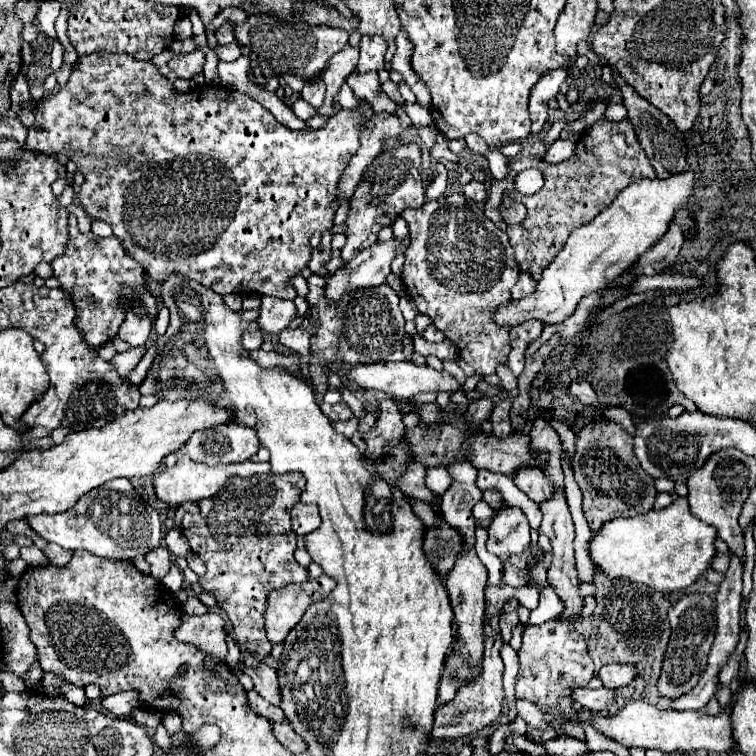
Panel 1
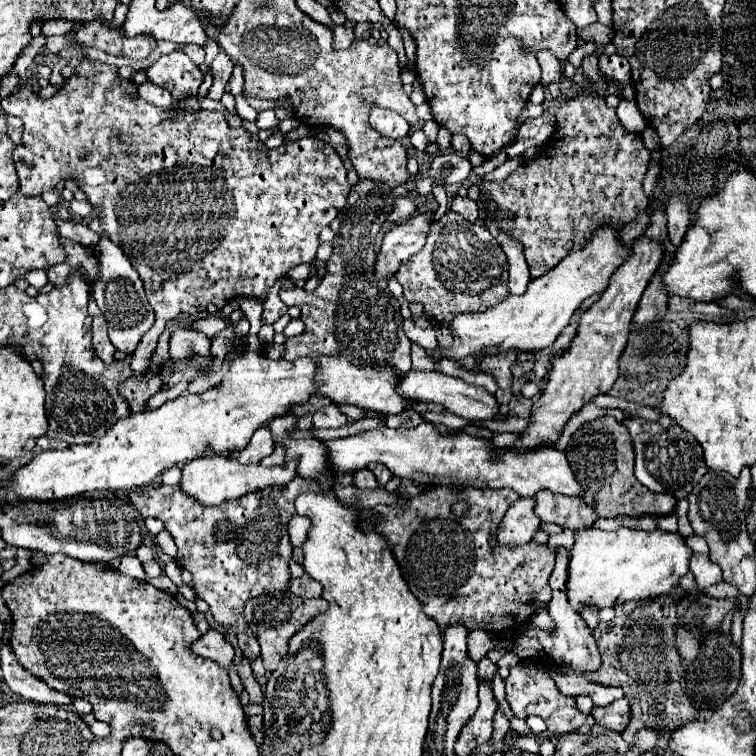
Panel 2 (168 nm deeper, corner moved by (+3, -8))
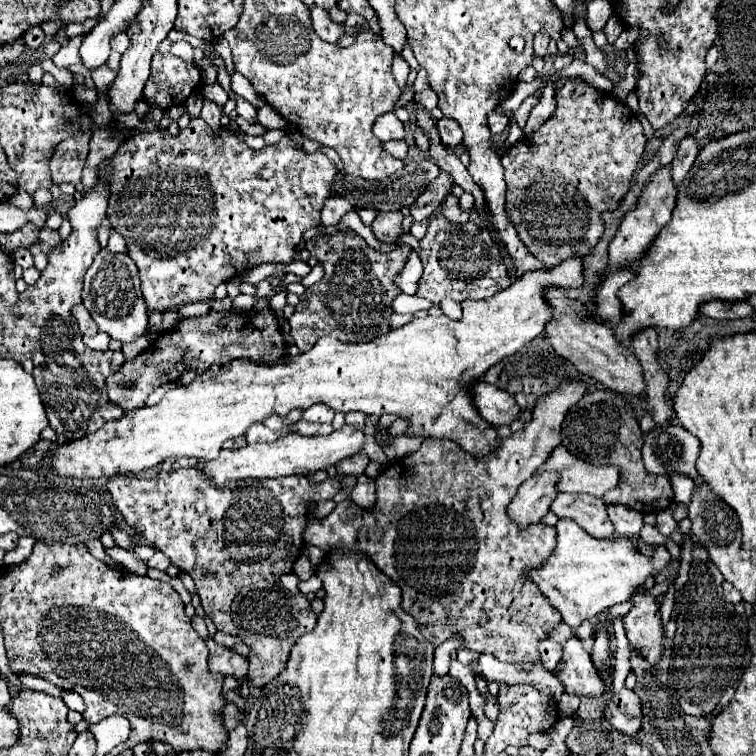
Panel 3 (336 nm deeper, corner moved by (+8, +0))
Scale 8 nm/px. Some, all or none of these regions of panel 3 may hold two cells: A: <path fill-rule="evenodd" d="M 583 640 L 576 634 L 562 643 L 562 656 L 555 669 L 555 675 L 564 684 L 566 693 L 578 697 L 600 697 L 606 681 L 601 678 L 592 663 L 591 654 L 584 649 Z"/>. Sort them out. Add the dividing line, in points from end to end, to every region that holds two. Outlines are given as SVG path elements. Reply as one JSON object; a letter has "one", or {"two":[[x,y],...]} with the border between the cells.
{"A":"one"}

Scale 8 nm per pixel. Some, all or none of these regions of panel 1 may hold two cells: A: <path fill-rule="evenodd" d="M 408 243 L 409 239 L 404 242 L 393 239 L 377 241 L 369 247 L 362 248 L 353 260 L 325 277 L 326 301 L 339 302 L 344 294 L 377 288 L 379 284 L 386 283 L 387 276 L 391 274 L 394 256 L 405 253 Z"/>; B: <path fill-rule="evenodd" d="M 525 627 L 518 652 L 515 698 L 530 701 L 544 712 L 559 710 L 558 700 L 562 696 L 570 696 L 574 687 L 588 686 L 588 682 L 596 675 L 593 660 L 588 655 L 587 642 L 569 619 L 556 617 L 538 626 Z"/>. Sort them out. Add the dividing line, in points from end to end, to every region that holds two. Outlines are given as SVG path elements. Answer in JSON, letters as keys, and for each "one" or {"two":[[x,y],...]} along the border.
{"A":"one","B":"one"}

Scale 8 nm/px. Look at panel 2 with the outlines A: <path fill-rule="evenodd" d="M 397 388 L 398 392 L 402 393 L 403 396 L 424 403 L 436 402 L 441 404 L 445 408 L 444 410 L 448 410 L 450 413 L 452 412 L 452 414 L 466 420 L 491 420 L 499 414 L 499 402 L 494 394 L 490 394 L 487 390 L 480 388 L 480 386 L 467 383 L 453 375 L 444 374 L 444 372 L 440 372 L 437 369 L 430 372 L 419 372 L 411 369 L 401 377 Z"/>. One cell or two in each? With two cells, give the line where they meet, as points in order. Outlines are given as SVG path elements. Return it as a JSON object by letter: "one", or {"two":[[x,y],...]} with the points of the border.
{"A":"one"}

